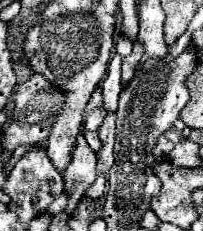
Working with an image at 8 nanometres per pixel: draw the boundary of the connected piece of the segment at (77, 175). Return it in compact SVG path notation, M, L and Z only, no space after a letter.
M81 134L77 138L77 150L73 152L73 164L69 164L69 168L65 170L65 176L63 176L65 188L71 192L71 200L65 208L68 215L75 210L79 198L85 194L85 190L95 182L95 178L97 178L95 166L97 166L97 156L89 148L85 136Z

